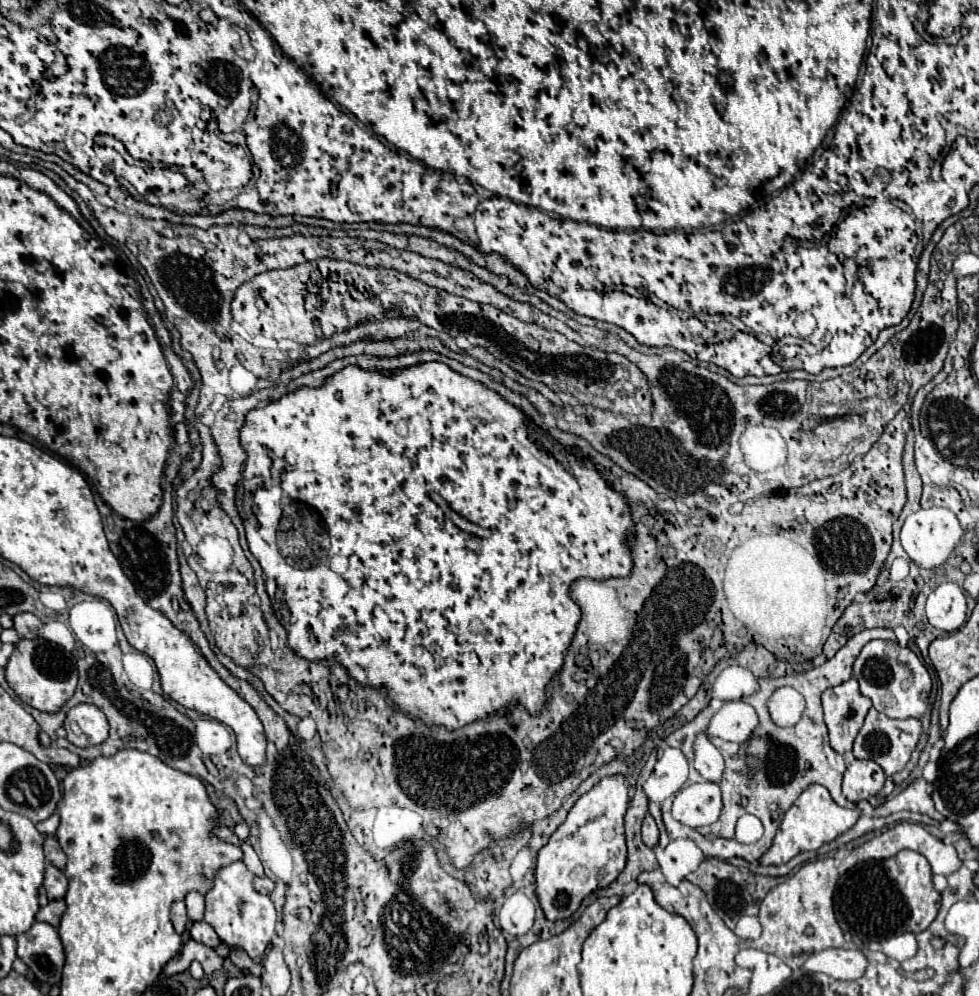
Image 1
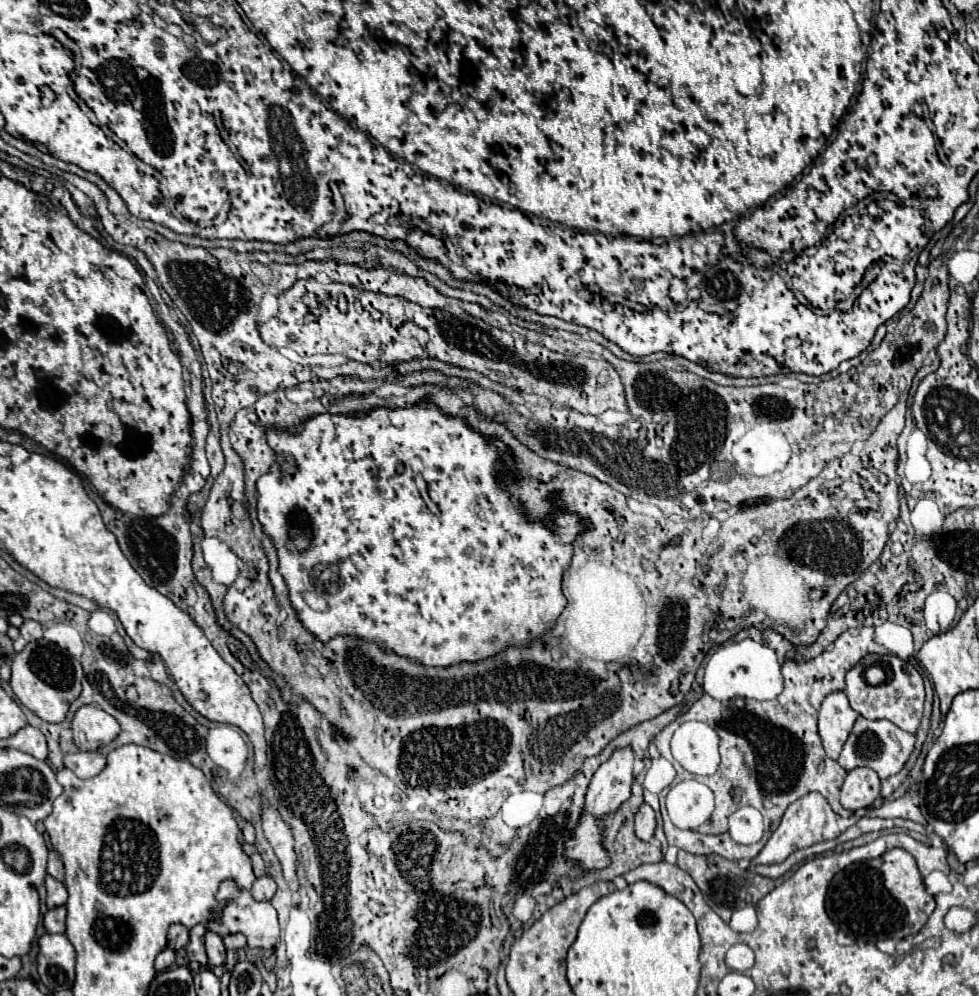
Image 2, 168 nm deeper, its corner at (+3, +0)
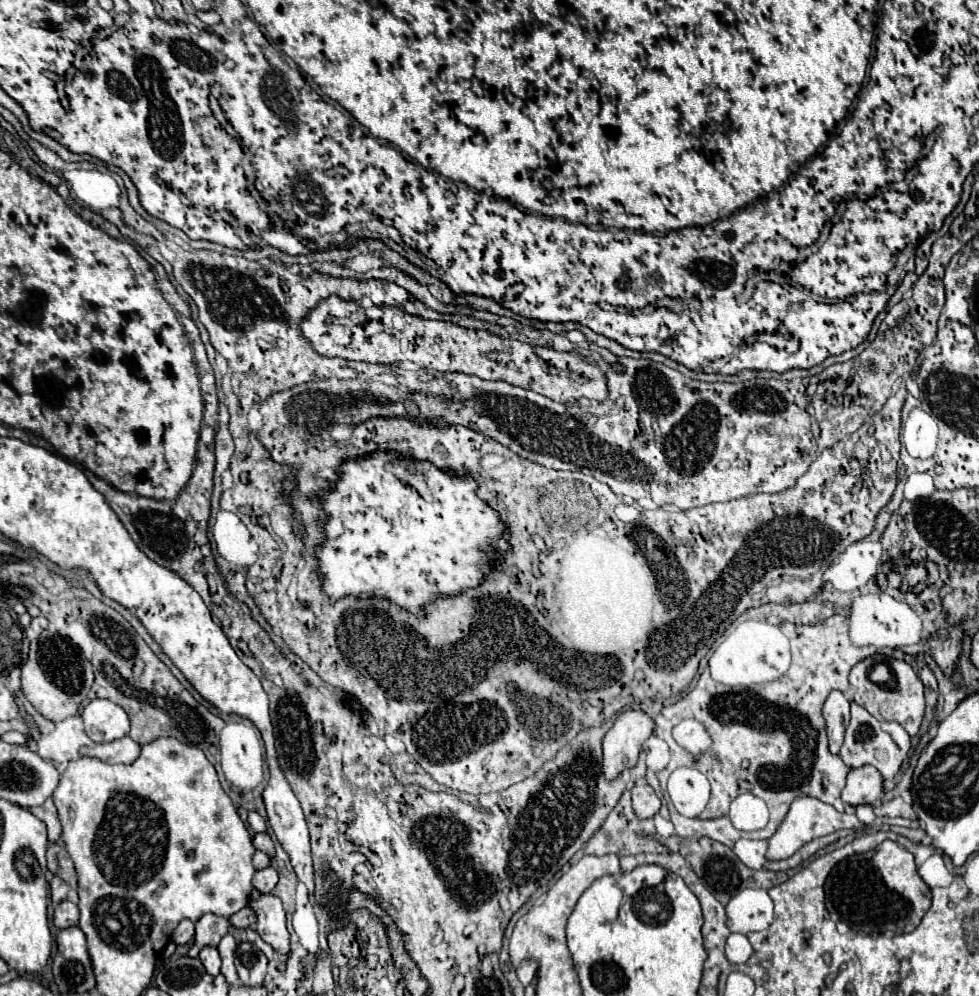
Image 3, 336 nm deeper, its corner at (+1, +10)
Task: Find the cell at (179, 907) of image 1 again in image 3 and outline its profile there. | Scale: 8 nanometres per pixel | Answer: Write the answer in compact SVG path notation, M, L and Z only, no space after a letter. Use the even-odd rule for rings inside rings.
M181 920L181 924L173 932L173 942L175 944L189 944L195 936L195 924L191 920Z

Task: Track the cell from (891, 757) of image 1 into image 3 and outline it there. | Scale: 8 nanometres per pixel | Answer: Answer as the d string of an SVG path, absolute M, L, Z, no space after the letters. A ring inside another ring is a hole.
M851 702L851 722L845 732L841 752L839 752L841 760L849 768L859 768L863 764L871 764L881 772L883 778L893 778L899 772L901 762L905 760L909 748L911 748L911 736L905 732L905 728L901 728L901 724L877 720L865 708Z

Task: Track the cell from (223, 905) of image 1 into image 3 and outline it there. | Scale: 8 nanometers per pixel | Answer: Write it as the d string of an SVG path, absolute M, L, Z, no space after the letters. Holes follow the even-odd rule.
M263 894L247 904L257 914L257 934L281 954L289 954L289 932L281 900L273 894Z

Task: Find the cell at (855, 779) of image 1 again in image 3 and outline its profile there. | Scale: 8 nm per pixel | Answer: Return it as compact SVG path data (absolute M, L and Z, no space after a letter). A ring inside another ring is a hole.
M865 764L853 768L847 776L847 786L843 788L843 802L851 806L873 804L883 796L883 778L877 768Z

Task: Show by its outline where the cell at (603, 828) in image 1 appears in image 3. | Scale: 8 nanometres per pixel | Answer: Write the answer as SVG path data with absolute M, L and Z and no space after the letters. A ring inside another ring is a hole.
M641 710L623 712L603 738L605 780L615 780L623 770L637 764L641 744L653 734L653 720Z

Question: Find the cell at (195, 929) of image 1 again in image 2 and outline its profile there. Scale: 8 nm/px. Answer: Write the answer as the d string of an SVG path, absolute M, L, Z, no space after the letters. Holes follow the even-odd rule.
M207 932L207 936L205 936L205 948L207 948L207 956L209 956L209 964L211 966L225 964L227 952L225 952L223 940L215 932Z

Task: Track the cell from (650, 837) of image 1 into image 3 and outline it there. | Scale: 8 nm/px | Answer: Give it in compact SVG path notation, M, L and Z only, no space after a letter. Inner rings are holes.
M637 782L631 788L631 796L633 796L633 812L637 814L637 818L647 820L659 812L661 802L647 782Z

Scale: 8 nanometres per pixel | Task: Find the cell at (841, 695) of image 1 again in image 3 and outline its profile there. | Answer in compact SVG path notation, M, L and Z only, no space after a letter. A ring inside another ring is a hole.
M833 690L823 704L823 718L827 722L831 754L839 754L839 748L841 748L841 742L845 736L845 728L849 726L849 706L851 706L851 702L839 690Z

